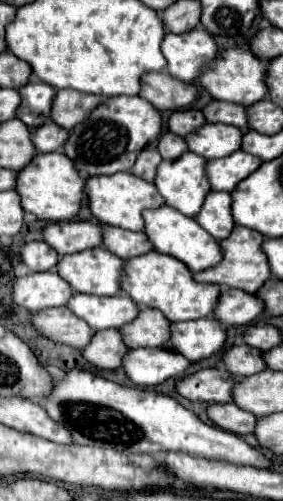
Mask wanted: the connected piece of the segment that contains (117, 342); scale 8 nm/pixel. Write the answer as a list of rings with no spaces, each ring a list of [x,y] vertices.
[[[97,331],[87,347],[81,349],[85,361],[99,369],[117,369],[121,367],[121,355],[129,351],[125,343],[121,343],[121,333],[113,331]]]

